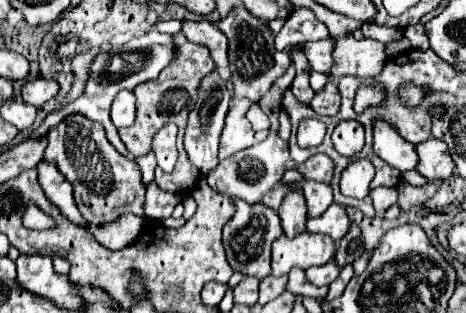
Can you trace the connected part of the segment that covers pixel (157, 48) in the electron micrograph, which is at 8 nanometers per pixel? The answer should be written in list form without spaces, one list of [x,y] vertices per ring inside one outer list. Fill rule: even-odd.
[[[148,31],[148,33],[140,35],[140,37],[136,37],[134,41],[130,41],[130,43],[126,45],[126,51],[124,51],[124,53],[108,53],[108,51],[98,53],[98,55],[94,57],[94,61],[90,63],[90,69],[88,69],[88,81],[86,81],[84,95],[78,97],[76,101],[64,105],[62,109],[48,113],[46,119],[44,119],[44,123],[42,123],[36,131],[30,133],[30,139],[48,135],[50,129],[54,129],[66,115],[70,115],[70,113],[80,113],[80,115],[86,115],[88,119],[94,119],[94,121],[102,123],[104,129],[106,129],[108,141],[110,141],[124,157],[132,157],[132,155],[128,153],[128,149],[124,147],[124,143],[120,141],[116,127],[114,127],[112,121],[110,121],[110,105],[112,105],[112,101],[114,101],[114,97],[116,97],[118,91],[122,91],[122,89],[130,89],[130,91],[132,91],[136,85],[140,85],[140,83],[144,83],[144,81],[150,81],[150,79],[156,79],[156,77],[160,75],[160,71],[162,71],[166,65],[172,63],[172,59],[174,59],[172,37],[170,37],[170,35],[164,35],[164,33],[158,33],[158,31]],[[130,53],[140,53],[140,57],[134,57],[134,55],[130,55]]]

